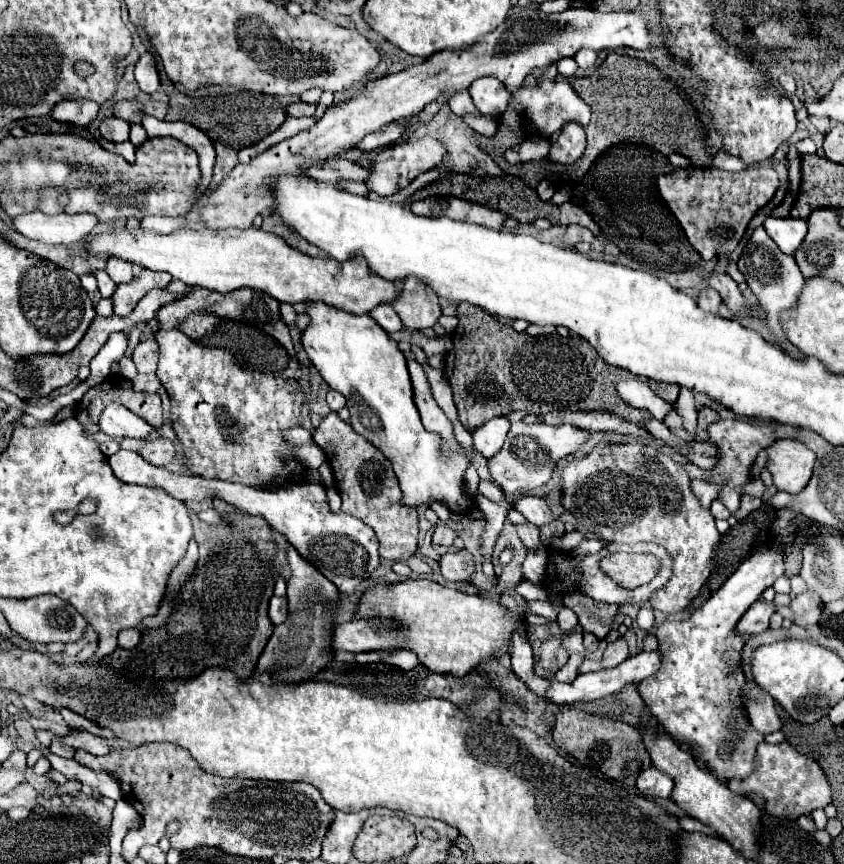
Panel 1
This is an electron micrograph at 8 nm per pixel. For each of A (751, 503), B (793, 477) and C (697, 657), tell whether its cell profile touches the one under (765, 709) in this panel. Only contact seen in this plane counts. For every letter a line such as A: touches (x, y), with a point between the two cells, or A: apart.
A: apart
B: apart
C: touches (747, 711)

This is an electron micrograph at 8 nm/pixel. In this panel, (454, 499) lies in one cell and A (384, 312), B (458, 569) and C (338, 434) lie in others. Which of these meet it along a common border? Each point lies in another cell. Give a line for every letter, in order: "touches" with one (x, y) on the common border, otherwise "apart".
A: touches (378, 323)
B: apart
C: touches (389, 462)

